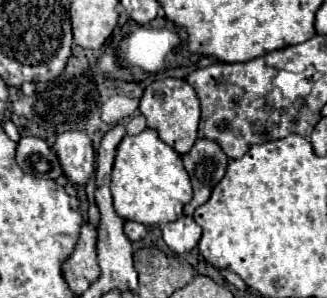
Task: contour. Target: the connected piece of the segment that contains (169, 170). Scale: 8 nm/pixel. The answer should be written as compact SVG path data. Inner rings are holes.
M147 128L137 136L125 136L121 140L113 164L111 194L115 210L123 220L135 220L145 226L163 226L183 214L183 208L191 202L193 190L181 156L167 146L155 130Z

